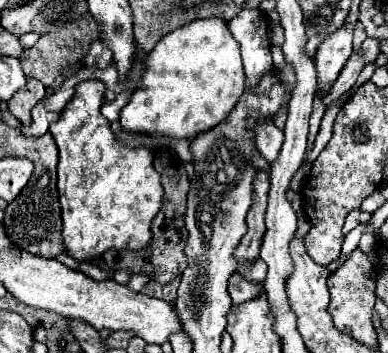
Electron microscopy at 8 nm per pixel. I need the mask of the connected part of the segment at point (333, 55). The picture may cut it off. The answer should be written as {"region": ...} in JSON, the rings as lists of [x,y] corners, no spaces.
{"region":[[[345,24],[337,32],[333,32],[329,38],[325,38],[323,44],[317,48],[315,70],[317,70],[317,94],[321,98],[327,96],[327,92],[335,84],[341,68],[345,66],[347,58],[351,56],[351,52],[353,52],[351,40],[353,40],[353,26]]]}

